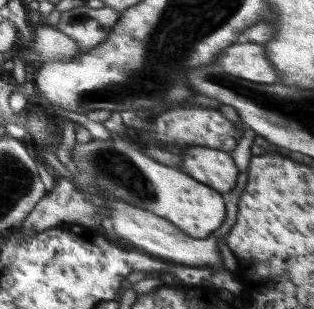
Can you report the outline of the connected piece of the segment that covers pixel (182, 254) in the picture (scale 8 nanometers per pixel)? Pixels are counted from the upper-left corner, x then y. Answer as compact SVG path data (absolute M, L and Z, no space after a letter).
M248 169L245 170L245 176L241 176L241 178L239 178L239 175L237 176L235 188L225 195L226 218L221 227L207 238L195 239L191 236L186 236L180 229L177 229L167 220L160 218L160 216L118 200L108 202L109 219L111 219L111 224L113 224L113 230L110 234L119 235L127 239L127 241L134 244L134 248L145 251L148 255L153 254L153 256L161 256L161 258L181 260L183 264L191 264L191 266L225 268L217 242L219 242L219 238L226 236L235 225L235 222L237 222L237 213L239 212L238 201L247 185L248 176Z

